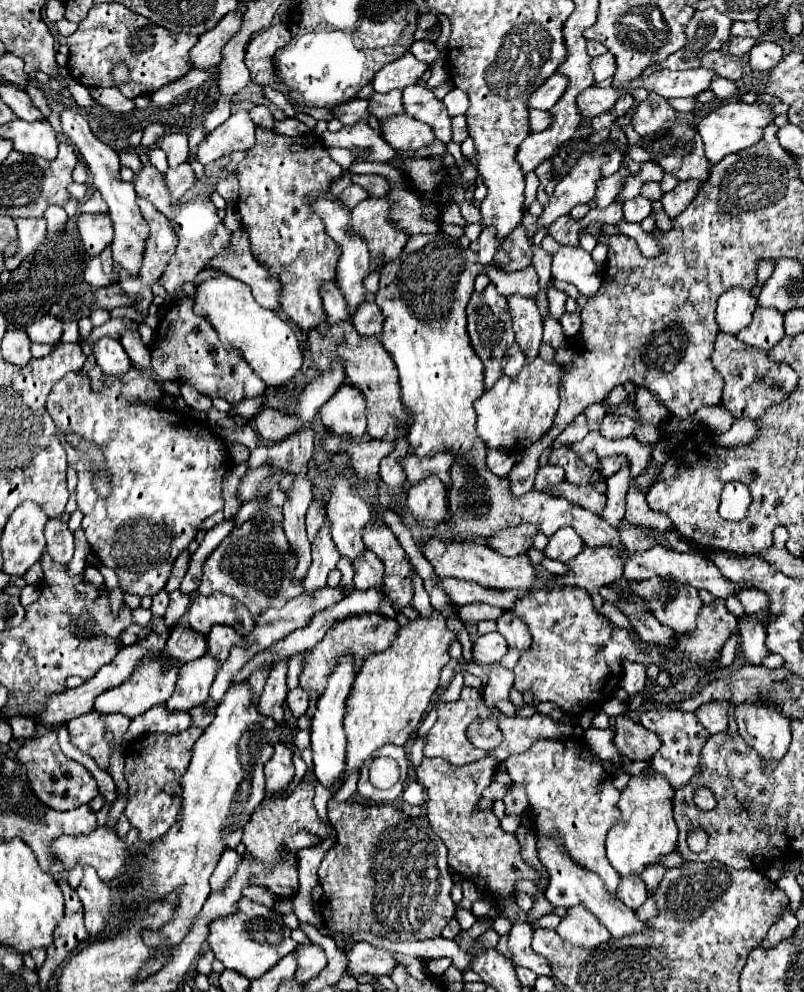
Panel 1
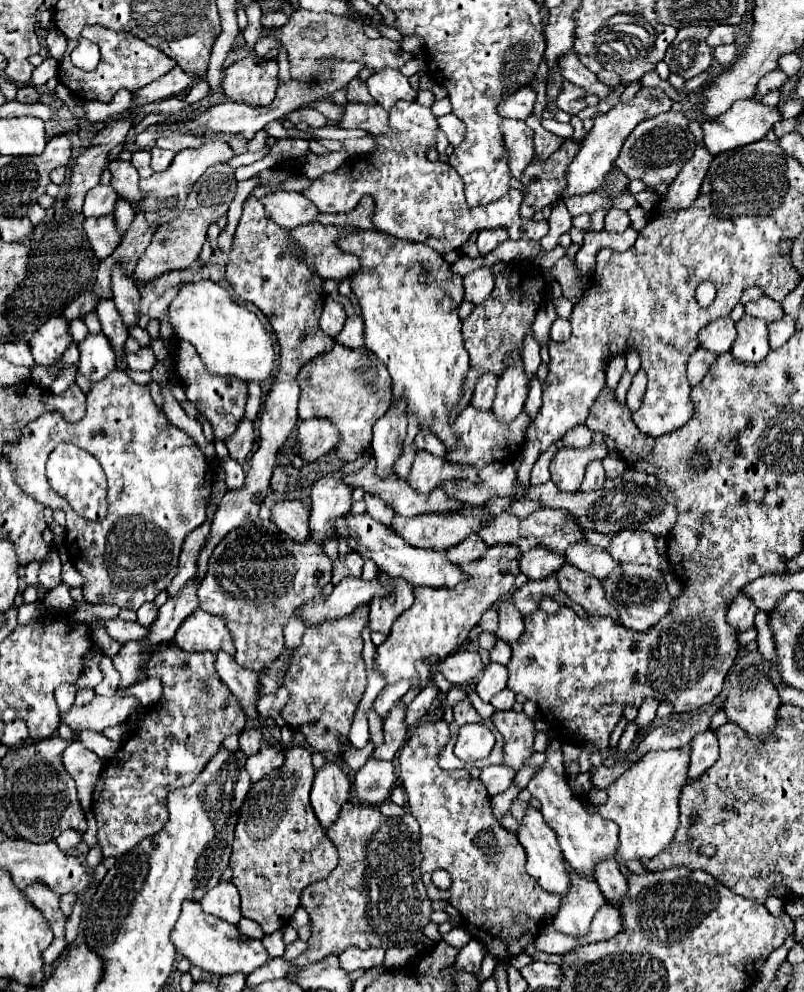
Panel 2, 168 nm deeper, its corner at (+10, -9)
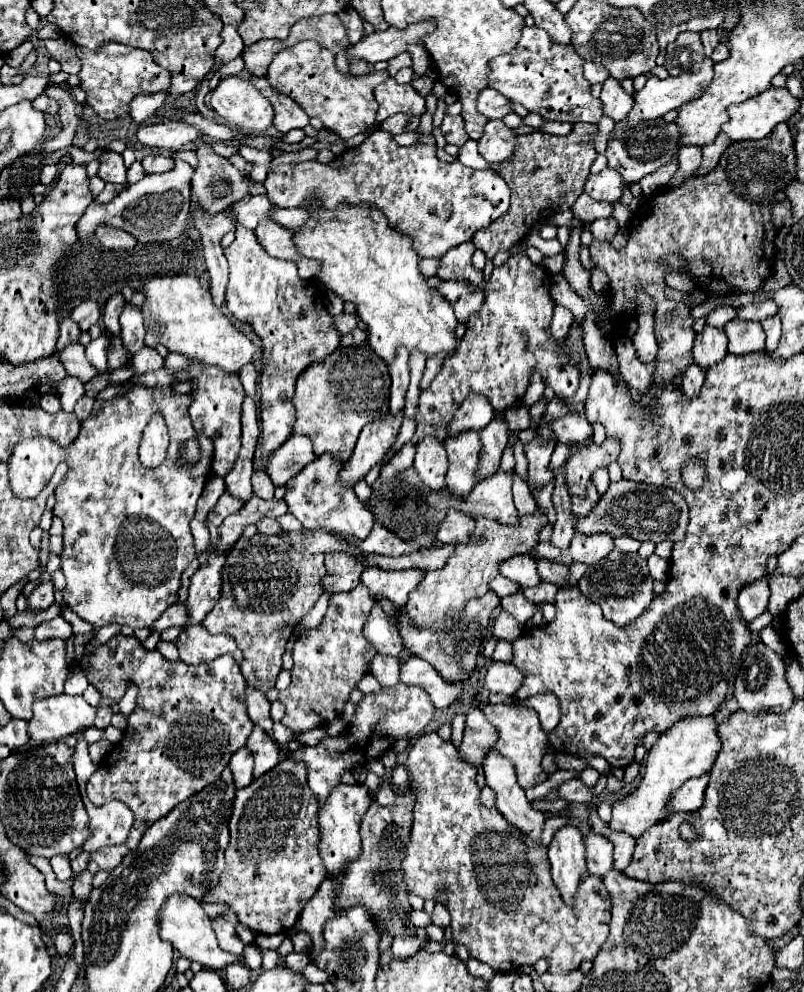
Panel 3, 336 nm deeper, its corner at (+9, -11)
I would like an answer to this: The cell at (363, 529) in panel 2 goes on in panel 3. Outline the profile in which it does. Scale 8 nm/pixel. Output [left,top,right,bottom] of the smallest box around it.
[285,455,373,539]

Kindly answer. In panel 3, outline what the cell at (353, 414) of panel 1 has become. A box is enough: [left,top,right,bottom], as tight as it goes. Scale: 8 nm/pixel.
[265,435,315,487]

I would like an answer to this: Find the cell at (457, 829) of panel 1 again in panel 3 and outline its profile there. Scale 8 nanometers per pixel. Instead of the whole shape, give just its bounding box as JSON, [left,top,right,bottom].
[401,733,611,975]

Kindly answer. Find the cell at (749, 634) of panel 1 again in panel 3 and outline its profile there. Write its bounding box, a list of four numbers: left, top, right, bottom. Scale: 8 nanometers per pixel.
[737,577,769,623]

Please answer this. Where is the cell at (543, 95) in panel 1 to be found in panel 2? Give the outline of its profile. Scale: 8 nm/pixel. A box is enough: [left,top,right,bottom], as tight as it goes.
[498,87,536,119]

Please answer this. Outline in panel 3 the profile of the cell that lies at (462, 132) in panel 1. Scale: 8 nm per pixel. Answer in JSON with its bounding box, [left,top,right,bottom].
[441,115,469,147]

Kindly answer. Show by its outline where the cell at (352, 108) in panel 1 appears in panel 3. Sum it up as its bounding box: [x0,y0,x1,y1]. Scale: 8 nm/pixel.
[261,89,309,135]

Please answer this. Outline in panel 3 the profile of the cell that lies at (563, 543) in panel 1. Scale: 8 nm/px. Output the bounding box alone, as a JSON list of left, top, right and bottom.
[501,555,541,587]

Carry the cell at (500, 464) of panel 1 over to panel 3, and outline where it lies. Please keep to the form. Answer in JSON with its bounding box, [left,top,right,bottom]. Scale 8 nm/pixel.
[415,437,445,489]

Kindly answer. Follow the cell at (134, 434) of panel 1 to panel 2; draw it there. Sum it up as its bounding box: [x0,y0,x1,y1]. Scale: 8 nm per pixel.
[4,369,212,611]

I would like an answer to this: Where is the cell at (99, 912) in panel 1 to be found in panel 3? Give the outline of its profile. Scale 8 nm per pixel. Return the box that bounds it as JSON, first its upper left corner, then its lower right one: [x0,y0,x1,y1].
[53,931,73,955]

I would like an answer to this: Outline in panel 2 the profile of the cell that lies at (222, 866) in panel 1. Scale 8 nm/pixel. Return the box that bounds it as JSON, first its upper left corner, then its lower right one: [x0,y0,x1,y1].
[200,881,242,923]

